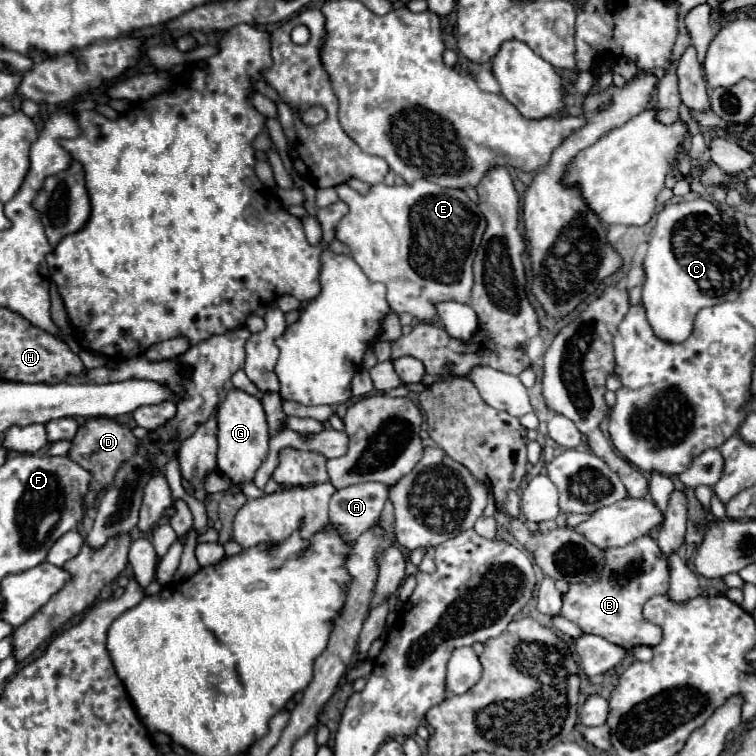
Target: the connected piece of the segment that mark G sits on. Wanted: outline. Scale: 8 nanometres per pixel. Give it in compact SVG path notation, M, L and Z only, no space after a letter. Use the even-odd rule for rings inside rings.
M231 387L217 407L217 421L219 421L219 453L217 453L217 467L225 473L233 483L251 481L259 465L265 461L269 453L269 437L267 437L267 419L261 407L261 401L241 389Z

